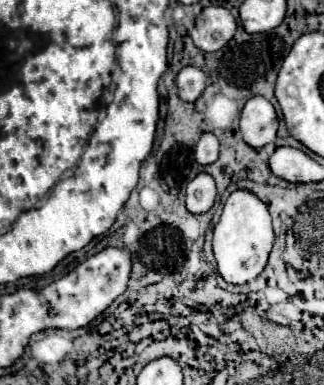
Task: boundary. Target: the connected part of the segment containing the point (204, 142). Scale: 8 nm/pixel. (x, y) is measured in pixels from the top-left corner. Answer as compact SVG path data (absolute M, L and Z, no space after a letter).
M203 133L197 147L195 147L195 161L199 165L215 163L219 155L219 139L213 133Z

